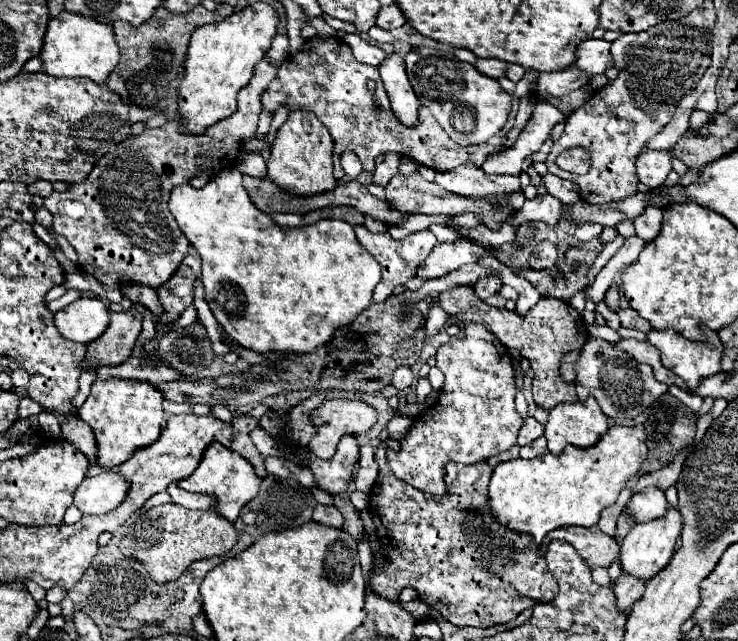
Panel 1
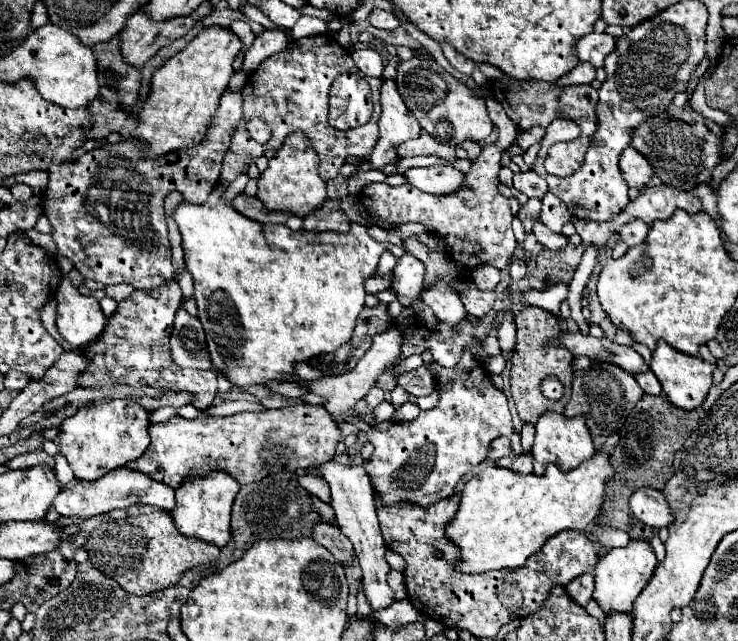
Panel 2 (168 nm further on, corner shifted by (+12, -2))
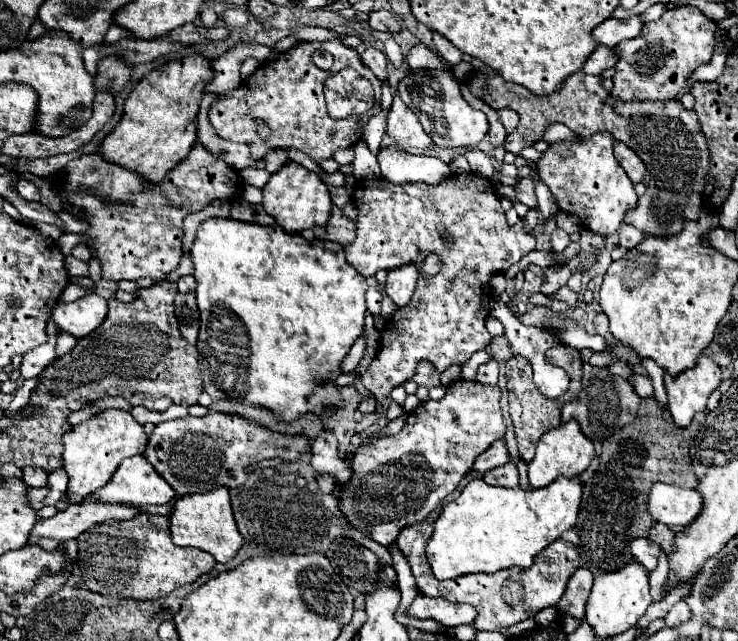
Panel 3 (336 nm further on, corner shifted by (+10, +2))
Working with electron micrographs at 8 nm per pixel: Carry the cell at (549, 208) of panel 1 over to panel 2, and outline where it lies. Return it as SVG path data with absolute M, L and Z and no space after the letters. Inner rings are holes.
M540 219L534 221L532 233L536 235L538 243L542 243L542 245L544 245L546 249L550 249L550 251L556 251L556 249L560 249L560 247L566 247L566 243L568 243L568 237L564 237L562 233L550 231Z

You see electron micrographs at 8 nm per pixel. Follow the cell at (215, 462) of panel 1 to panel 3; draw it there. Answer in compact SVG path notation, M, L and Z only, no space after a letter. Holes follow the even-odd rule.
M214 489L204 495L198 493L180 497L174 503L174 513L170 515L170 535L174 545L206 551L216 559L216 563L228 563L244 543L232 517L228 489Z

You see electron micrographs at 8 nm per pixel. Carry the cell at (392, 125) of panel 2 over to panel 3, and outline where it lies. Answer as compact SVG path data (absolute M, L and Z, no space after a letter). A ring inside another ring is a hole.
M394 93L392 109L388 113L386 133L404 149L428 149L434 145L424 133L418 117L404 105L398 93Z

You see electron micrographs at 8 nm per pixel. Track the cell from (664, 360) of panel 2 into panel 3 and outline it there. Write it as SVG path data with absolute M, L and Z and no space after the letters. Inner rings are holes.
M700 355L696 367L682 371L678 377L670 377L666 373L664 383L668 393L668 409L674 423L688 427L692 417L706 409L710 393L720 387L722 371L712 359Z

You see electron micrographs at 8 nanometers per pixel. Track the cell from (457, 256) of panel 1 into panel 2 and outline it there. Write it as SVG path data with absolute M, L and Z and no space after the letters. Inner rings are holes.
M402 255L394 267L394 277L392 277L392 289L398 293L398 301L404 307L410 307L410 301L420 297L422 293L422 279L426 273L426 265L412 257L412 255Z

